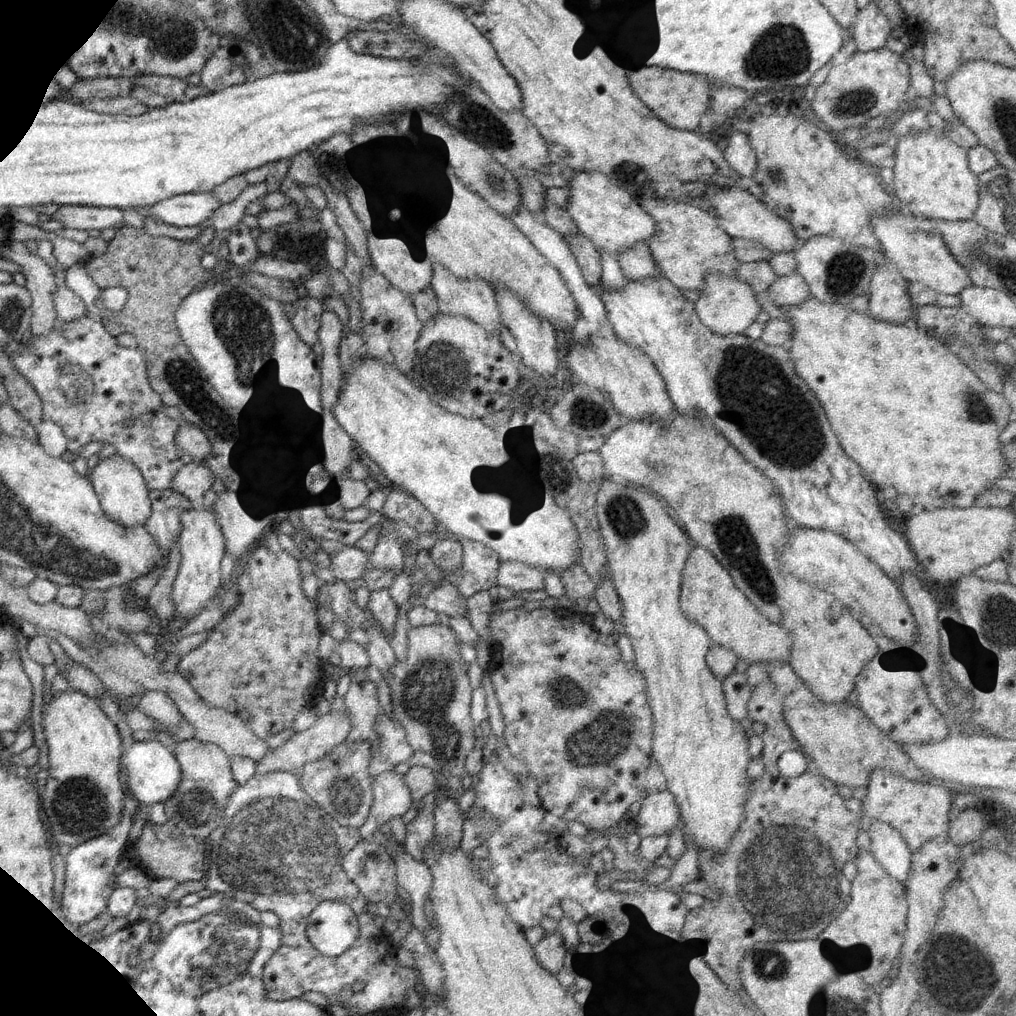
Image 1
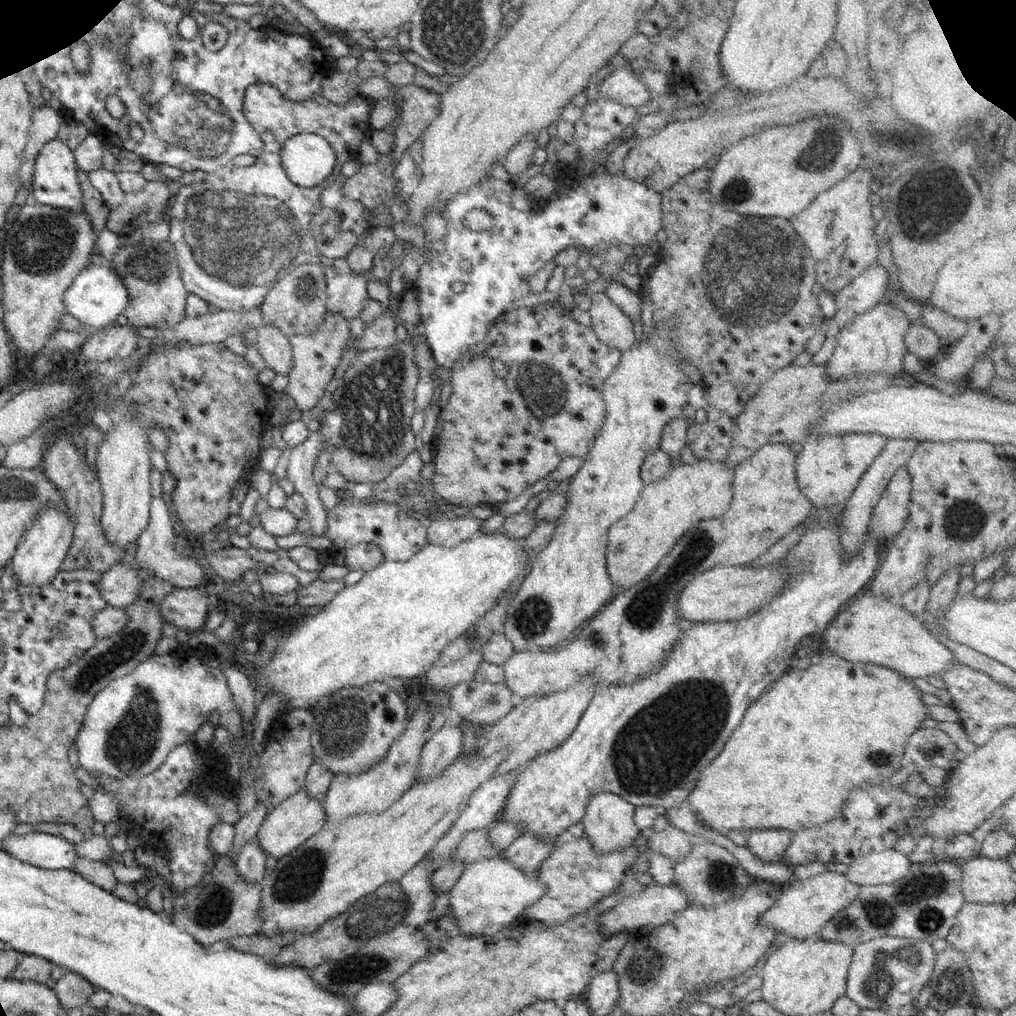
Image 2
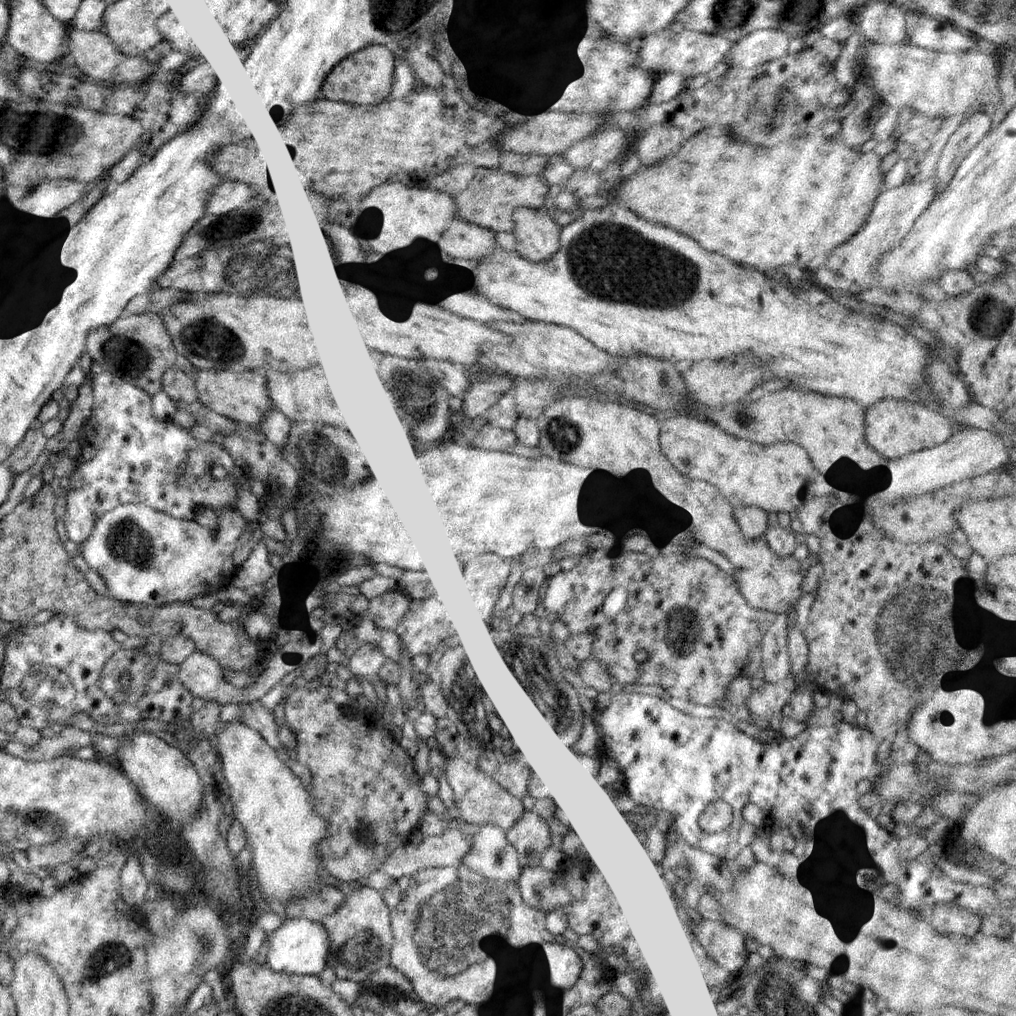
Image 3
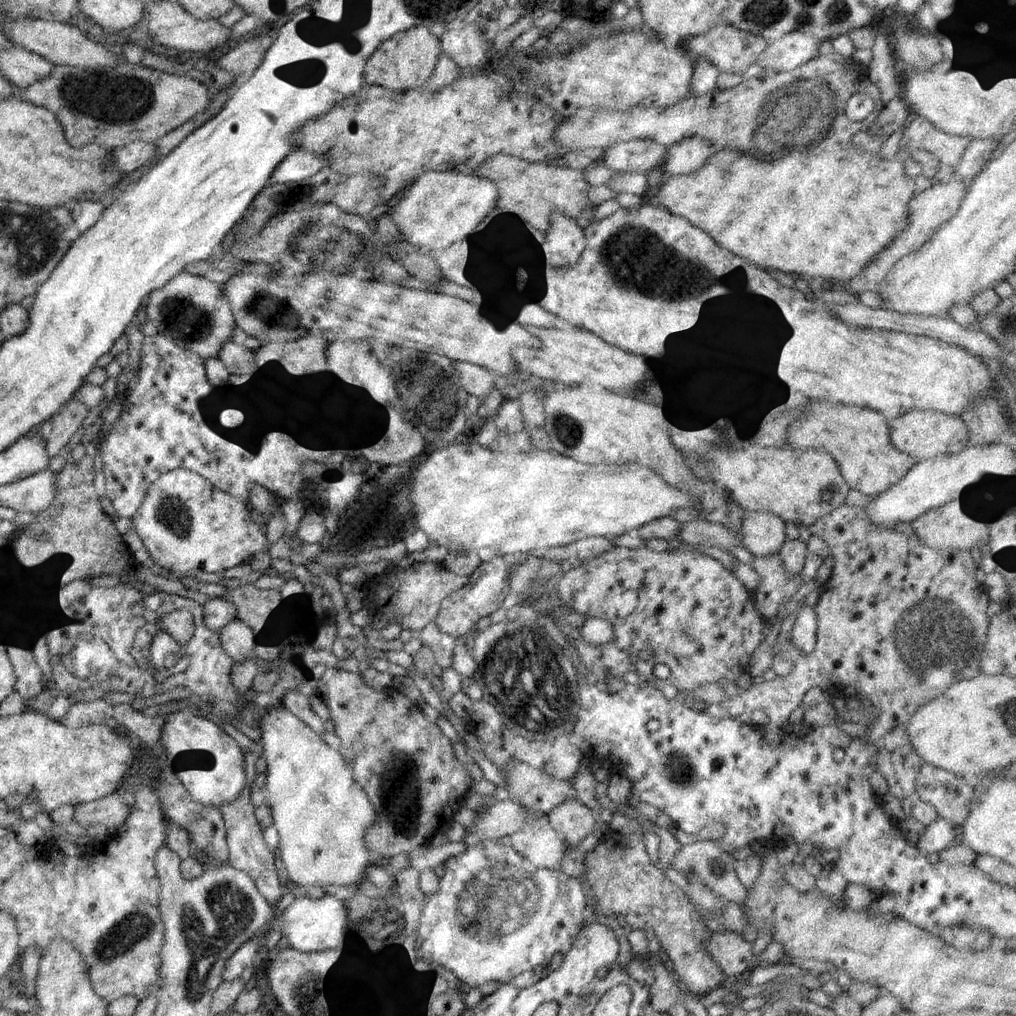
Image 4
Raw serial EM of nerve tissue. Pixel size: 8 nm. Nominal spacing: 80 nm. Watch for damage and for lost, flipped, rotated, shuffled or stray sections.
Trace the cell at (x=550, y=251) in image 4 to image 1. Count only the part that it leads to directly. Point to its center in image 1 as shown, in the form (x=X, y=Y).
(x=727, y=305)

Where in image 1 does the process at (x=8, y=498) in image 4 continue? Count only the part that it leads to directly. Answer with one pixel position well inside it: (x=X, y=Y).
(x=84, y=218)

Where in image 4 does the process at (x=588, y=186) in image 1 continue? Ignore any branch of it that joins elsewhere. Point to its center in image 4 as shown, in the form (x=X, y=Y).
(x=440, y=208)

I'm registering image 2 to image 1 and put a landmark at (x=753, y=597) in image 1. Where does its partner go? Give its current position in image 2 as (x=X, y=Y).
(x=677, y=548)

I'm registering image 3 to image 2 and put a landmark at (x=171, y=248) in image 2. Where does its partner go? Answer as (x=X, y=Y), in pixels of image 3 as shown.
(x=396, y=953)

